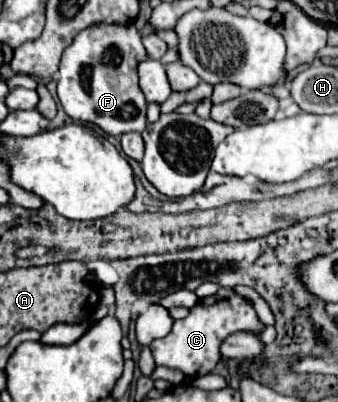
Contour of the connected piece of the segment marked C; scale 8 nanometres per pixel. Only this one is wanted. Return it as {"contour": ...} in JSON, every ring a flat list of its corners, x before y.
{"contour":[[221,287,215,295,201,299,185,319,175,321,171,333,163,339,155,339,149,345,149,349,153,351,153,359,157,365,179,369,187,377,199,377,199,375,207,375,213,371,213,367,221,359,219,345,227,335,235,331,259,333,263,331,263,327,265,325,257,319,253,305,245,297,237,295,229,287]]}

